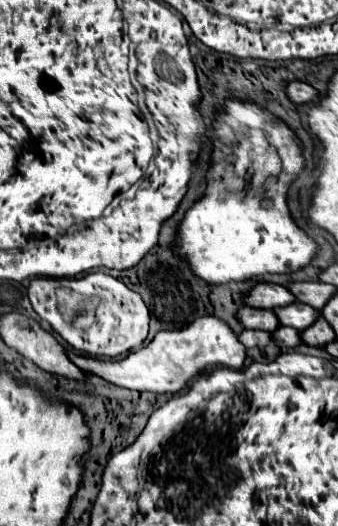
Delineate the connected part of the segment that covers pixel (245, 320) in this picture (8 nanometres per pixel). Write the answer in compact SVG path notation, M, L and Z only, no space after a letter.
M240 307L236 313L238 321L246 329L260 329L260 331L274 331L280 327L276 323L276 315L272 315L270 309L254 309L254 307Z

